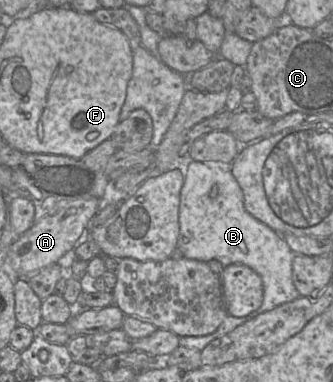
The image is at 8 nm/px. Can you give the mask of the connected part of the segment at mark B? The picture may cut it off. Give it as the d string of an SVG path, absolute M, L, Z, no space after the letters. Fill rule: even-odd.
M194 160L190 162L180 194L179 237L177 247L187 259L194 259L206 263L210 260L217 260L221 262L224 267L232 264L246 265L258 273L263 281L263 301L257 310L243 317L235 317L228 314L218 329L209 335L180 336L180 346L201 351L210 342L231 332L237 326L279 305L291 302L300 296L292 279L292 263L295 254L281 234L275 232L246 211L243 191L232 174L231 164L229 163L221 161L200 162Z

